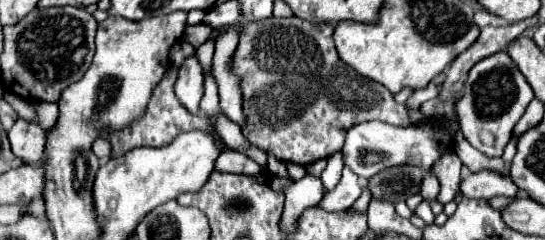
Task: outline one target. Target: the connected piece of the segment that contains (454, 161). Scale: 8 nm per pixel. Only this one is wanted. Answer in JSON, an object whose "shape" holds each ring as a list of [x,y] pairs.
{"shape":[[[451,152],[444,155],[433,168],[433,174],[437,176],[440,182],[440,192],[437,199],[443,201],[443,203],[447,203],[455,197],[459,190],[462,174],[462,162],[456,153]]]}

